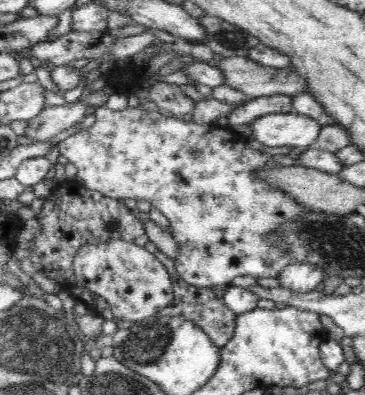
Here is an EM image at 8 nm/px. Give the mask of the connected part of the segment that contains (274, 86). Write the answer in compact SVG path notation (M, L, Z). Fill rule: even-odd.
M224 57L214 65L224 76L223 85L244 92L250 98L271 95L289 95L309 89L307 83L289 67L269 67L248 57Z

